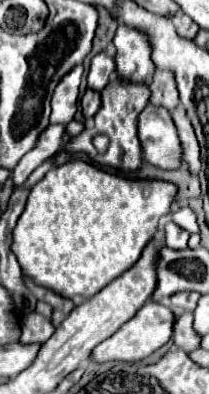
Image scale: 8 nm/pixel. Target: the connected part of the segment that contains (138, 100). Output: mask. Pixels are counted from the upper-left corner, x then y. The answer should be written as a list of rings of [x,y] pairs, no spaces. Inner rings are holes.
[[[112,76],[110,84],[102,90],[102,106],[94,116],[94,126],[90,124],[80,136],[72,138],[72,142],[66,144],[66,150],[70,150],[72,154],[84,152],[98,166],[116,168],[120,172],[138,172],[142,168],[142,146],[138,140],[138,114],[148,104],[148,98],[150,98],[150,90],[146,84],[132,84]],[[94,134],[108,134],[110,146],[104,154],[94,152],[94,146],[92,146]]]

